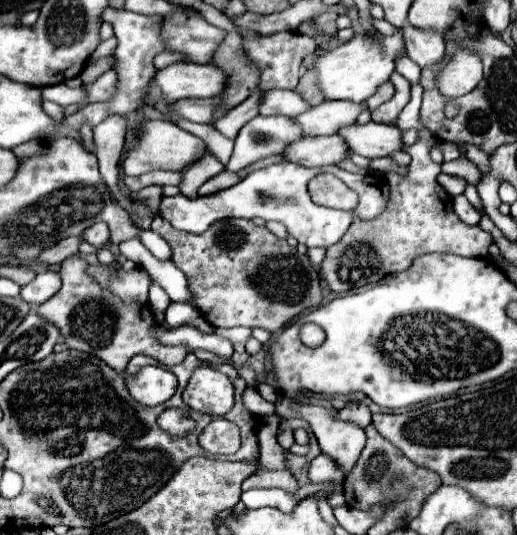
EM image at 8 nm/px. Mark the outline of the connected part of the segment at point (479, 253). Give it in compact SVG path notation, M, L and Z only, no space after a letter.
M412 85L410 103L400 113L396 125L400 129L416 129L418 143L404 149L412 155L408 175L386 175L386 181L390 185L390 201L386 211L372 221L356 221L348 229L348 233L328 249L320 265L320 273L324 275L324 281L334 293L348 293L356 287L376 283L390 273L408 269L414 257L432 251L456 253L462 257L488 257L488 245L492 243L492 235L478 225L472 227L462 223L452 211L452 197L436 181L440 165L430 159L434 135L420 123L420 105L422 85Z

